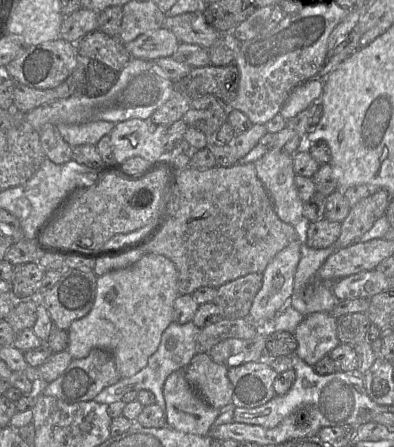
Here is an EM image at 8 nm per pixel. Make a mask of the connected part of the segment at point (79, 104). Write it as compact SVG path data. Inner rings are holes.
M131 58L124 68L118 73L116 82L106 93L99 96L72 95L68 98L59 99L27 112L25 114L25 120L38 132L45 124L84 124L99 120L118 123L132 118L149 120L154 111L162 106L173 95L173 93L174 82L157 74L153 70L152 61Z

